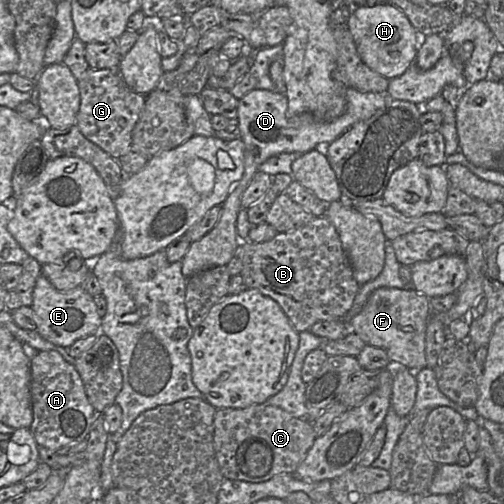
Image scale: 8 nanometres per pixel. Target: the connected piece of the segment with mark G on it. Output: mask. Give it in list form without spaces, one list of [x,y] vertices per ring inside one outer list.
[[[119,67],[109,69],[88,68],[78,80],[80,108],[76,126],[83,136],[110,154],[119,158],[132,147],[132,131],[139,120],[146,95],[132,91],[124,82]]]

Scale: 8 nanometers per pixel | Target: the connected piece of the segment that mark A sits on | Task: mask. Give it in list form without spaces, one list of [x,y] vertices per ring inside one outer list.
[[[55,350],[39,351],[30,360],[33,421],[29,430],[36,443],[57,451],[85,440],[98,414],[90,404],[76,368]]]

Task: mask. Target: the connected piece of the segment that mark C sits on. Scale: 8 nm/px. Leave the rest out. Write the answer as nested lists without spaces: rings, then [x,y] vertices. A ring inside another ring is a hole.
[[[269,404],[251,405],[244,409],[221,408],[214,416],[214,451],[225,479],[261,483],[282,473],[294,474],[305,459],[316,436],[312,423],[306,419],[294,417],[289,412]]]

